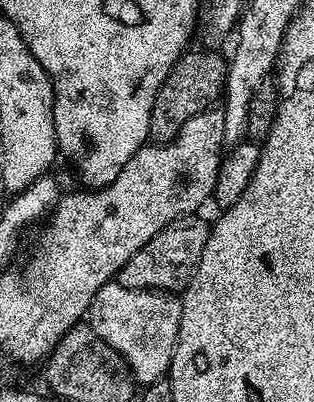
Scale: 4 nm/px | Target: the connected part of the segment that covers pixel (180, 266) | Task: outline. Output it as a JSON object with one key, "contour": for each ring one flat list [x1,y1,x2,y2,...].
{"contour":[[185,216,177,218,150,244,138,248,130,260,122,267,118,275,118,281,122,288,134,288,135,290,159,290,161,292,182,292,188,287,188,281,192,278,192,273,198,268,202,248,206,248,206,240,210,233,209,219,201,216]]}

